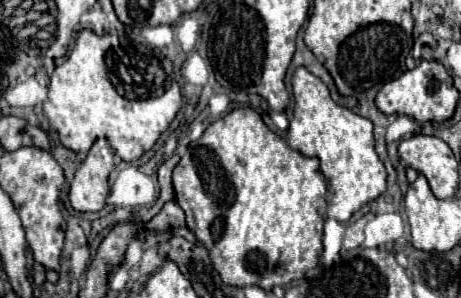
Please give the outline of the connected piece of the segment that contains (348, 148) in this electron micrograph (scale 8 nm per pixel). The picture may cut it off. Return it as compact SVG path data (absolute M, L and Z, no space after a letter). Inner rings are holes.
M298 68L294 72L292 92L296 106L286 132L288 146L304 156L320 160L320 170L328 180L326 214L338 222L348 222L354 212L376 200L386 190L386 168L374 150L372 122L344 106L338 106L330 98L326 84L306 68Z

